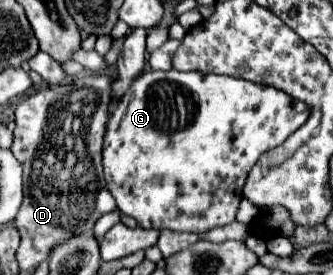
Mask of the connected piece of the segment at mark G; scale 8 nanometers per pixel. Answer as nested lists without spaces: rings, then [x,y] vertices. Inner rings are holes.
[[[175,69],[169,71],[143,71],[137,75],[137,79],[131,83],[131,87],[125,91],[125,95],[115,103],[115,109],[111,111],[111,117],[107,121],[107,131],[105,131],[105,143],[103,143],[103,173],[105,173],[105,183],[109,193],[117,201],[117,209],[123,215],[129,215],[137,221],[139,227],[143,229],[169,229],[169,231],[187,231],[187,233],[201,233],[209,231],[213,227],[227,225],[235,221],[235,213],[241,201],[241,189],[243,183],[251,171],[251,167],[257,163],[259,155],[281,145],[293,131],[297,131],[309,117],[309,107],[293,97],[289,97],[283,91],[277,91],[275,87],[267,85],[257,85],[249,83],[243,79],[235,77],[225,77],[225,75],[203,75],[203,73],[181,73]]]

